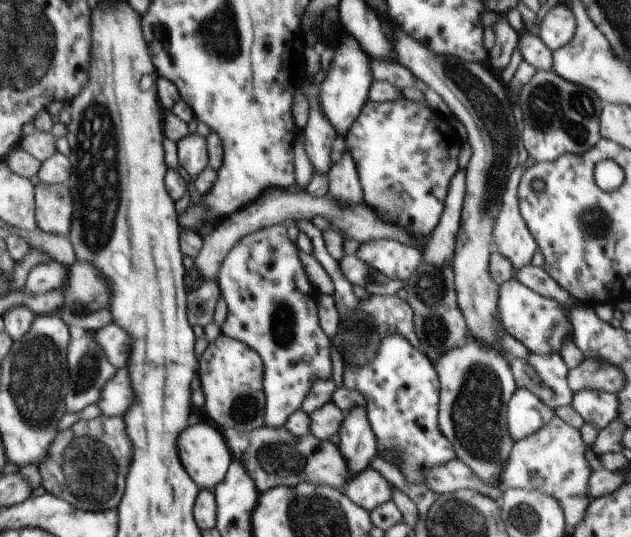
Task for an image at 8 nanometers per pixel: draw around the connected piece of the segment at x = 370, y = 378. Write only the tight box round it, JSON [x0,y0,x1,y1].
[342,334,456,484]

